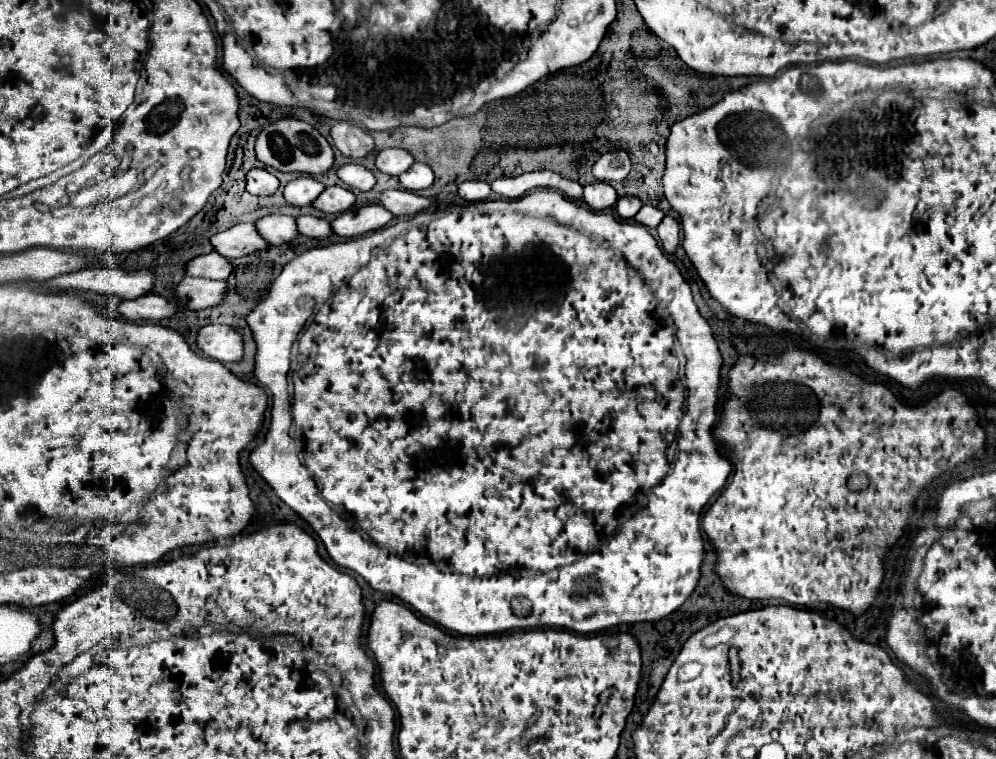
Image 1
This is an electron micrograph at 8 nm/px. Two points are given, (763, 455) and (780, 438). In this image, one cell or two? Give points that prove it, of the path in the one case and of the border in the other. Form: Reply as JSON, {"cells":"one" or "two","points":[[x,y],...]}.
{"cells":"one","points":[[774,448]]}

